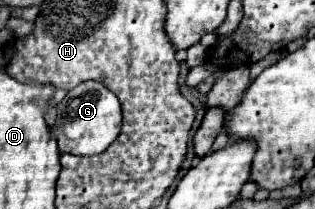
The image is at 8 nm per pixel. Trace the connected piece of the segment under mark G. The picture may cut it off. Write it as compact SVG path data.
M86 81L74 87L58 105L58 125L50 127L54 137L58 139L60 153L74 153L74 155L96 155L110 147L122 129L122 113L118 97L108 91L102 83Z

